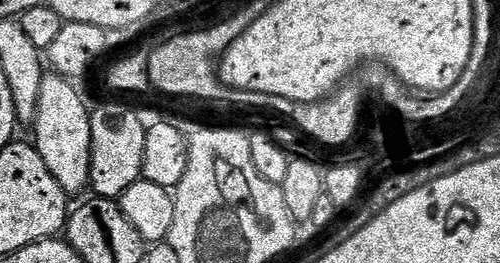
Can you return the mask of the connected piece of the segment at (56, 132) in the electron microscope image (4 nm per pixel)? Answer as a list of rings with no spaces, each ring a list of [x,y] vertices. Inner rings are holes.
[[[54,74],[44,75],[37,114],[33,121],[35,149],[45,158],[49,174],[57,178],[64,192],[74,194],[91,183],[91,112],[79,97],[80,89]]]

